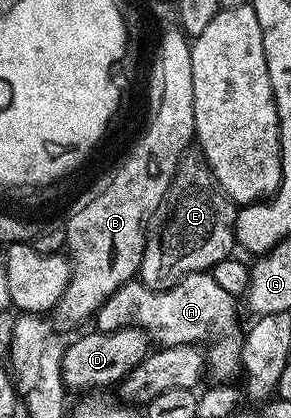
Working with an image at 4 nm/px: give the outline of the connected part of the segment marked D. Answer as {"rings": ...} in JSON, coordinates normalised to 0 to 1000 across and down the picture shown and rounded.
{"rings":[[[412,782],[405,792],[309,789],[309,801],[278,801],[265,813],[241,818],[227,828],[213,859],[213,911],[241,938],[320,940],[337,931],[375,931],[385,921],[412,919],[416,909],[440,897],[464,873],[478,873],[519,837],[519,813],[481,782]]]}

